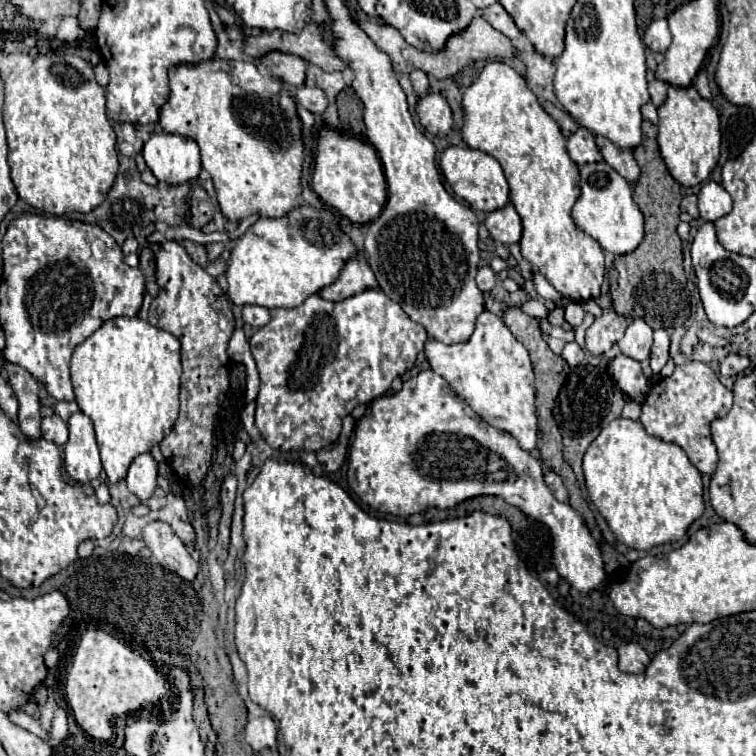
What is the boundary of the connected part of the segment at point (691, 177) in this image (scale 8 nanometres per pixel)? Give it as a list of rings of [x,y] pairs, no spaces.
[[[669,86],[667,102],[659,108],[657,128],[659,128],[657,142],[669,174],[685,188],[695,188],[709,180],[709,174],[717,166],[721,144],[719,116],[711,102],[703,100],[693,86],[689,88]]]

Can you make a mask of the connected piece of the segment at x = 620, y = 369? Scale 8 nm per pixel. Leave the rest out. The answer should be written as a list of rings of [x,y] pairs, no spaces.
[[[617,354],[611,360],[609,370],[625,396],[631,396],[637,402],[643,402],[645,392],[649,390],[649,384],[639,362],[635,362],[633,358],[627,358],[625,354]]]

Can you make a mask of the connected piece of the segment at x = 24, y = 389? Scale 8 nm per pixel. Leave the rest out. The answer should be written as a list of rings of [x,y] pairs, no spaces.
[[[5,364],[9,374],[9,384],[19,400],[19,428],[29,438],[41,436],[41,404],[39,404],[39,382],[21,366]]]

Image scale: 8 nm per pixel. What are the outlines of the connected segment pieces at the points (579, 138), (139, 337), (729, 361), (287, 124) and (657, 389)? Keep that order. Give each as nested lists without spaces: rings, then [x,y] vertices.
[[[579,128],[569,140],[567,140],[567,152],[571,156],[571,160],[577,166],[589,164],[589,162],[601,162],[603,156],[595,144],[593,134],[587,128]]]
[[[139,316],[113,318],[75,348],[71,358],[75,400],[93,420],[101,462],[111,482],[125,478],[133,458],[149,452],[173,428],[179,414],[179,378],[179,340]]]
[[[729,354],[723,362],[721,362],[721,374],[723,376],[737,376],[741,372],[745,372],[749,368],[749,358],[739,356],[739,354]]]
[[[211,58],[211,60],[199,62],[199,64],[171,66],[171,70],[167,70],[167,76],[169,76],[169,96],[167,96],[167,102],[159,110],[159,124],[161,124],[161,128],[165,132],[191,138],[191,140],[195,140],[199,144],[201,164],[211,174],[211,180],[213,180],[217,200],[219,200],[219,208],[221,208],[223,216],[229,218],[229,220],[241,220],[241,218],[251,216],[251,214],[259,214],[263,218],[281,218],[287,212],[291,212],[297,206],[297,196],[301,194],[299,178],[301,178],[301,162],[303,162],[303,142],[301,142],[301,120],[299,120],[297,112],[295,112],[295,102],[293,102],[289,90],[283,88],[283,82],[269,76],[269,74],[263,74],[255,62],[221,60],[221,58]]]
[[[689,362],[675,366],[675,372],[669,378],[663,378],[649,390],[645,402],[641,404],[639,422],[647,434],[679,444],[701,474],[713,474],[717,466],[717,450],[711,440],[709,426],[713,420],[727,414],[731,404],[733,392],[719,382],[717,374],[703,362]]]

